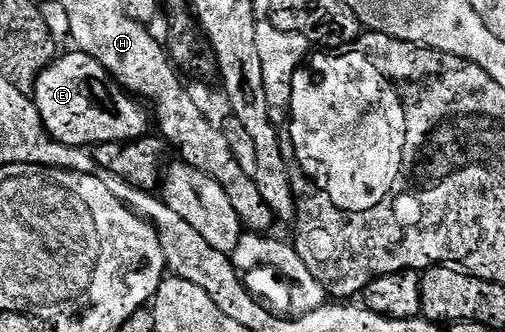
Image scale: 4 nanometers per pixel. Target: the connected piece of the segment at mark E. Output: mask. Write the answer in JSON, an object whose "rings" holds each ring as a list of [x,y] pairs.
{"rings":[[[75,49],[69,51],[69,55],[61,54],[53,59],[34,88],[34,102],[50,137],[67,147],[85,149],[102,143],[129,143],[131,139],[145,138],[149,134],[148,123],[150,127],[145,104],[135,95],[129,95],[94,57]]]}

